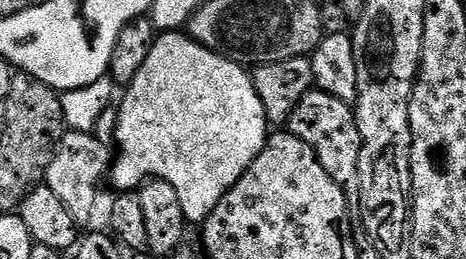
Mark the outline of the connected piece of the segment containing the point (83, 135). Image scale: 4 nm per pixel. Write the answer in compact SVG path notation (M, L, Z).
M64 131L61 142L53 154L53 162L49 162L45 186L65 202L65 210L73 214L80 226L95 216L95 207L99 204L99 187L105 184L105 177L113 163L113 152L108 144L95 137L94 132Z

